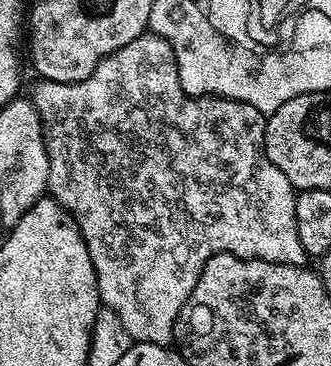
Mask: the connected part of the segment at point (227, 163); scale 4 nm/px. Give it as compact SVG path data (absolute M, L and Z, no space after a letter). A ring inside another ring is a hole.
M150 31L141 34L137 39L133 39L133 43L125 43L125 47L101 59L93 75L77 83L40 80L38 84L33 104L39 112L39 118L43 120L43 135L47 138L49 196L62 209L66 209L77 223L93 259L99 300L106 308L115 312L117 319L121 319L121 327L125 327L132 342L144 341L166 346L172 344L177 315L181 307L185 307L189 295L193 295L193 287L197 287L197 279L205 263L213 255L232 253L238 257L257 257L260 261L272 261L278 265L302 265L308 260L305 247L301 247L301 235L297 235L297 190L263 152L263 136L267 126L265 114L257 111L257 107L249 103L234 101L228 97L189 97L179 82L171 44L164 37L158 37Z

